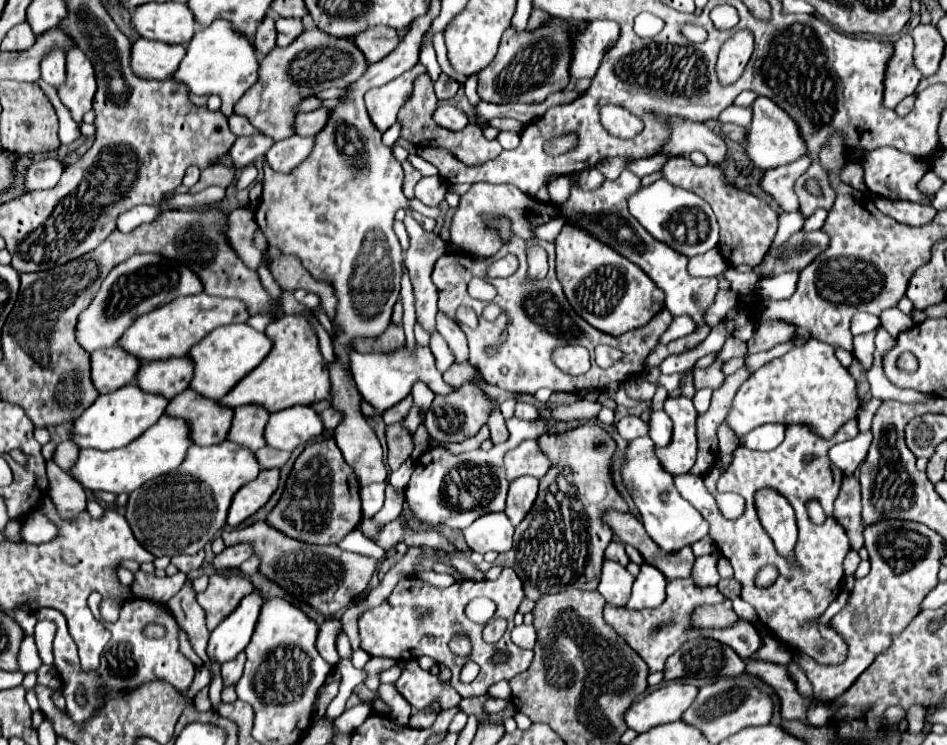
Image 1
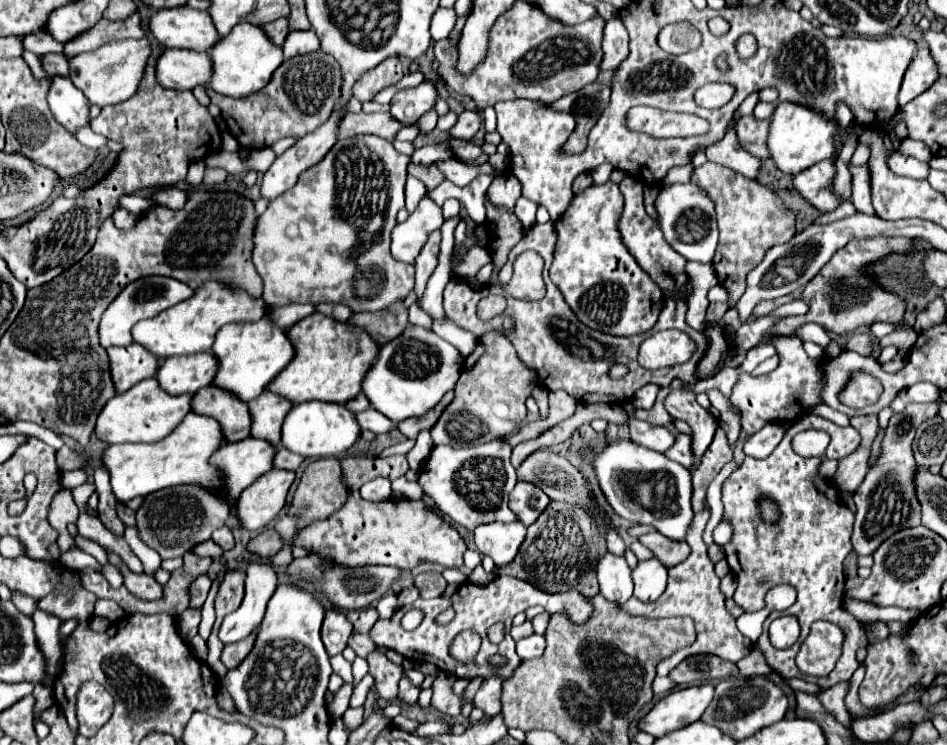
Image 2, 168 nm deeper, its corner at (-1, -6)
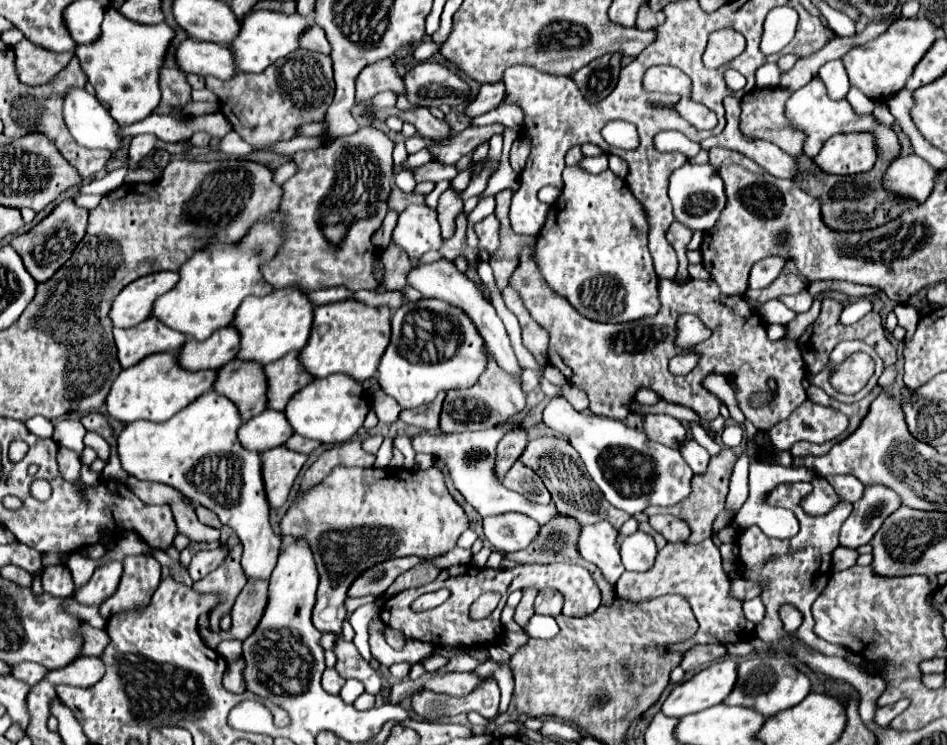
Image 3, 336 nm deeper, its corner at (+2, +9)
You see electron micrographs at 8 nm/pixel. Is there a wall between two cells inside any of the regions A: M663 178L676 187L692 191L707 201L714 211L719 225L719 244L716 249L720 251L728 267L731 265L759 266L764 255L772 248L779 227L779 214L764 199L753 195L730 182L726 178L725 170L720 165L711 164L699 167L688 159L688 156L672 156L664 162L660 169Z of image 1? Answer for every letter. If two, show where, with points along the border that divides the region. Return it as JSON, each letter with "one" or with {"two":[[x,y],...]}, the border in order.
{"A":"one"}

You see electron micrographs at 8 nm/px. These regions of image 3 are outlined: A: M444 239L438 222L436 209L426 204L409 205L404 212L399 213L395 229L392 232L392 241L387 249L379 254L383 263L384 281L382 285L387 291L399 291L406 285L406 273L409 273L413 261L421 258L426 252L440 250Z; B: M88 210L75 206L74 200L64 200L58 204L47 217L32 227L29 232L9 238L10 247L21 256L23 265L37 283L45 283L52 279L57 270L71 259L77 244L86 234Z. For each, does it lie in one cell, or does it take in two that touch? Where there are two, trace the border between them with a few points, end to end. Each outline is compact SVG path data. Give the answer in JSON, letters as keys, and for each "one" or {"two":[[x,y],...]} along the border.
{"A":{"two":[[392,241],[399,244],[412,261]]},"B":"one"}

